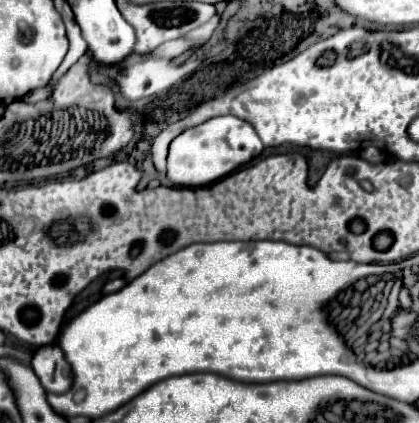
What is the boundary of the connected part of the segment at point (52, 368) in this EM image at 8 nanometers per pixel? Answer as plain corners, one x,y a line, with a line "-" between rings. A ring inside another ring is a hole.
57,344
39,348
33,354
31,368
47,392
63,394
71,388
71,366
67,364
63,350

